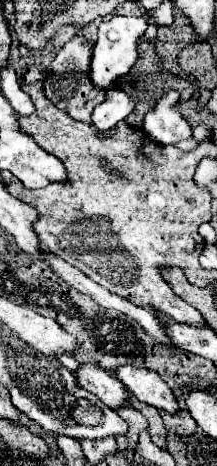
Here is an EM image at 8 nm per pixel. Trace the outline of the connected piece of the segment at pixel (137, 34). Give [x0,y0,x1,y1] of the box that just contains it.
[89,16,147,90]

